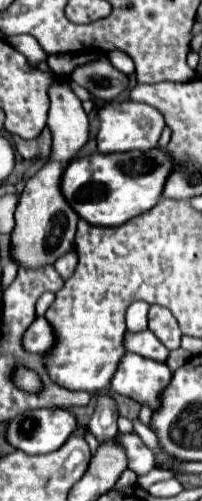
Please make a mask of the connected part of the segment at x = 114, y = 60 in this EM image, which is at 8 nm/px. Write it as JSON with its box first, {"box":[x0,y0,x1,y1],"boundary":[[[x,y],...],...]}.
{"box":[108,50,135,75],"boundary":[[[114,50],[108,53],[111,64],[119,71],[130,75],[135,72],[135,64],[131,57],[123,51]]]}

